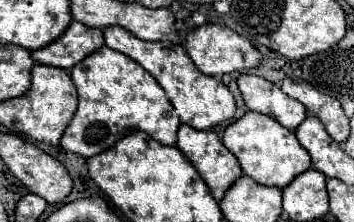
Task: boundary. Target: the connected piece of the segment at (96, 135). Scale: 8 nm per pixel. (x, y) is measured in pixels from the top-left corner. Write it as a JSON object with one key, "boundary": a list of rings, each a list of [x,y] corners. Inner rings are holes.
{"boundary":[[[103,46],[75,64],[71,68],[71,78],[79,92],[79,106],[61,138],[61,146],[65,150],[91,158],[137,130],[147,132],[153,140],[165,146],[173,146],[177,142],[179,118],[175,116],[171,102],[153,76],[149,76],[147,70],[129,56]]]}

